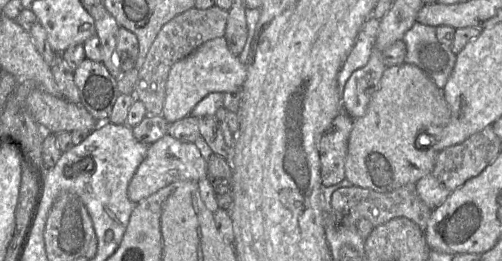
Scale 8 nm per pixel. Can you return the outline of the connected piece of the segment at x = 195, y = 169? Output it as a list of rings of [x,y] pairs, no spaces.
[[[166,134],[148,146],[145,158],[128,184],[127,196],[133,203],[138,203],[173,182],[182,180],[198,182],[205,177],[207,161],[204,150],[200,150],[193,142],[181,141]]]

